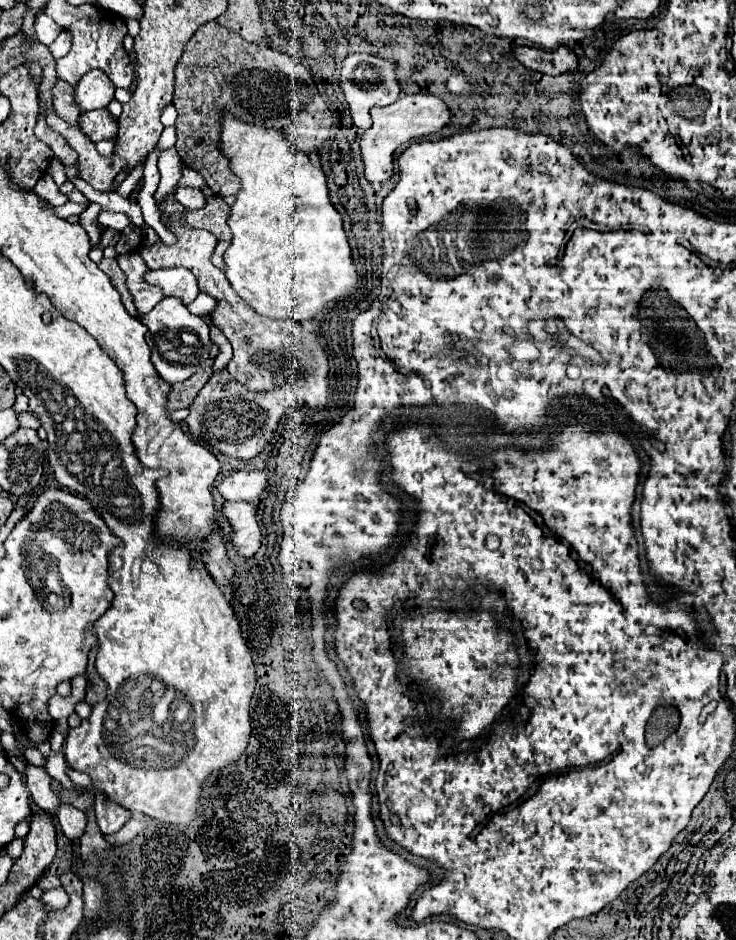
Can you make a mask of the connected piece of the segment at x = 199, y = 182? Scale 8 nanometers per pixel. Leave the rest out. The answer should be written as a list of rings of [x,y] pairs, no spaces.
[[[182,168],[182,176],[180,176],[180,180],[178,180],[178,188],[180,188],[180,186],[192,186],[192,188],[204,190],[204,188],[206,188],[206,182],[204,182],[204,178],[202,178],[196,170],[192,170],[192,168]]]

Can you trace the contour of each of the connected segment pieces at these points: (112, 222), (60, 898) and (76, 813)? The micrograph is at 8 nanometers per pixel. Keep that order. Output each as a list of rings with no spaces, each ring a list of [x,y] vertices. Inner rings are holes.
[[[100,210],[98,214],[98,222],[104,224],[106,228],[114,228],[118,232],[122,232],[126,226],[130,226],[130,220],[126,214],[118,214],[118,212],[106,212],[106,210]]]
[[[56,888],[56,890],[46,890],[40,898],[44,902],[46,908],[52,908],[52,910],[58,910],[58,908],[64,908],[66,906],[66,892],[64,888]]]
[[[60,800],[60,810],[56,814],[60,826],[62,826],[62,832],[66,834],[68,840],[78,840],[82,838],[82,828],[84,828],[84,816],[78,808],[74,808],[72,804],[68,802],[62,802]]]

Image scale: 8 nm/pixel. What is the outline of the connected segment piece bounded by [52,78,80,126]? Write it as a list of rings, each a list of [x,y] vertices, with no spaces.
[[[56,78],[56,84],[52,86],[52,106],[54,106],[56,114],[62,116],[62,120],[78,126],[80,112],[78,112],[78,108],[74,108],[74,104],[70,104],[70,88],[72,88],[70,84]]]

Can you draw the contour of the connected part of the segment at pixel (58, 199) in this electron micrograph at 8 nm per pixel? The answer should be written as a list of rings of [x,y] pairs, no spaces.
[[[44,174],[44,176],[36,182],[34,192],[36,192],[40,198],[48,200],[52,206],[62,206],[62,204],[68,202],[68,198],[58,190],[58,186],[54,184],[54,180],[52,180],[50,174]]]

